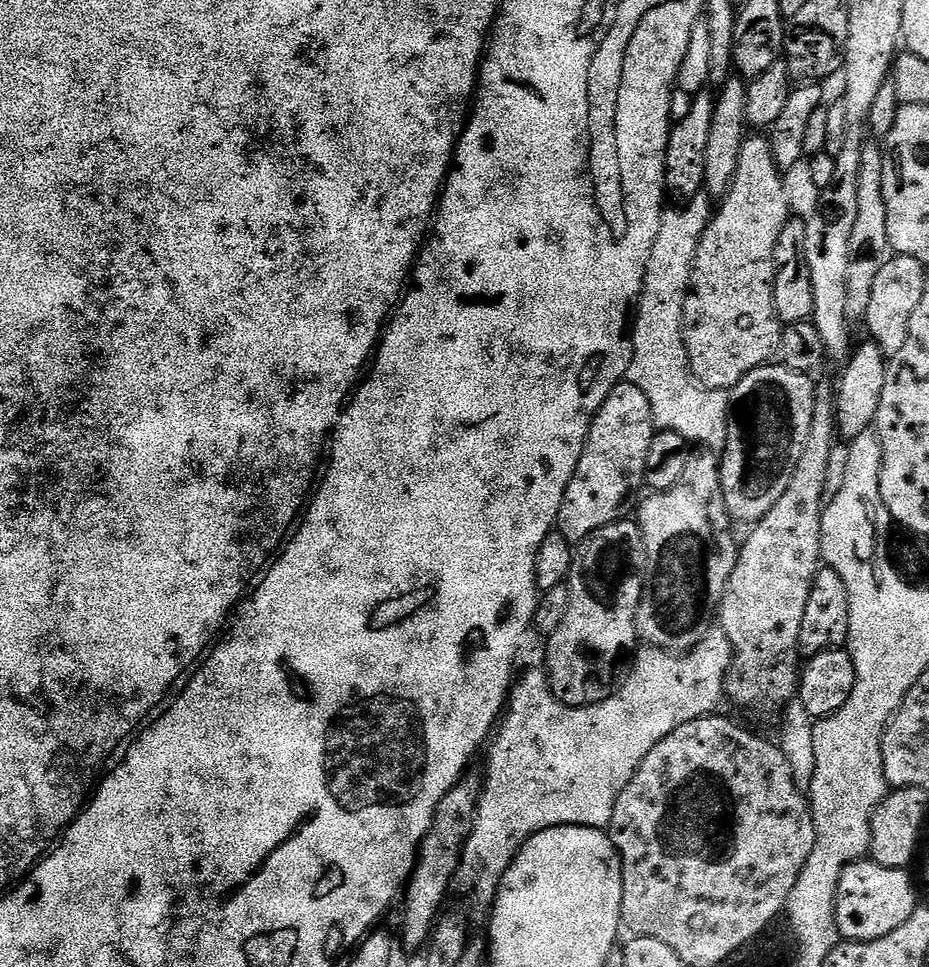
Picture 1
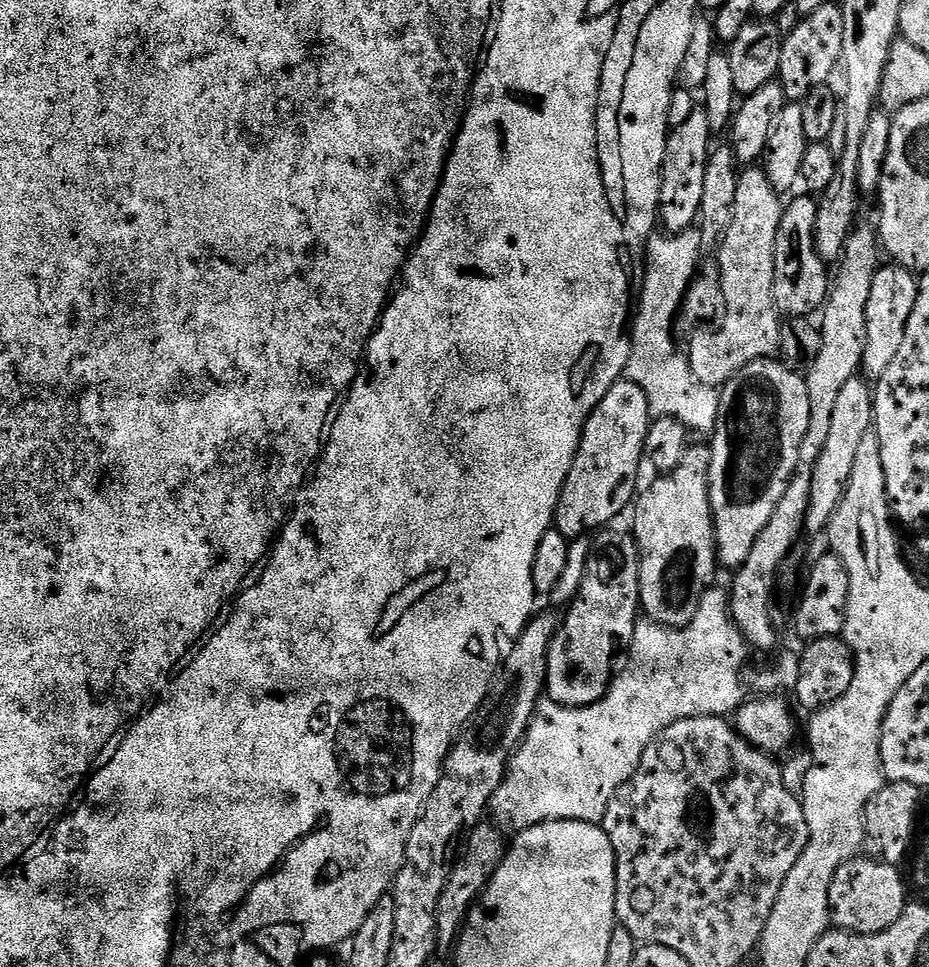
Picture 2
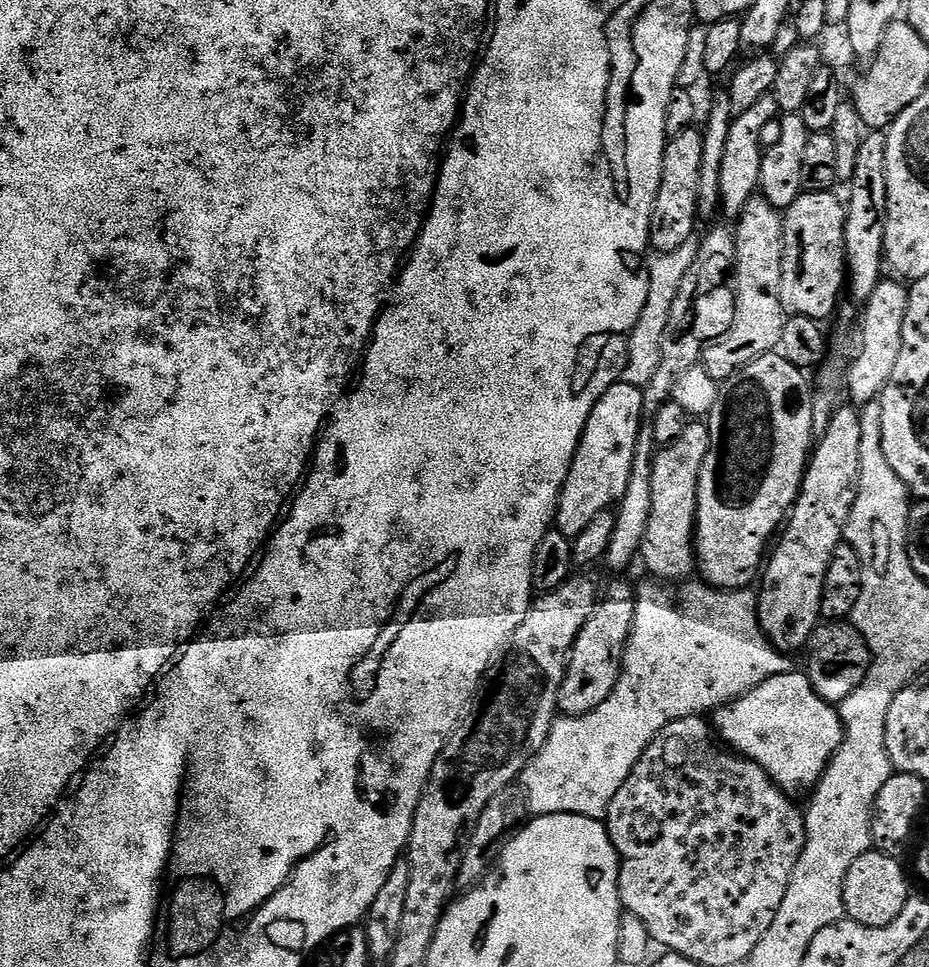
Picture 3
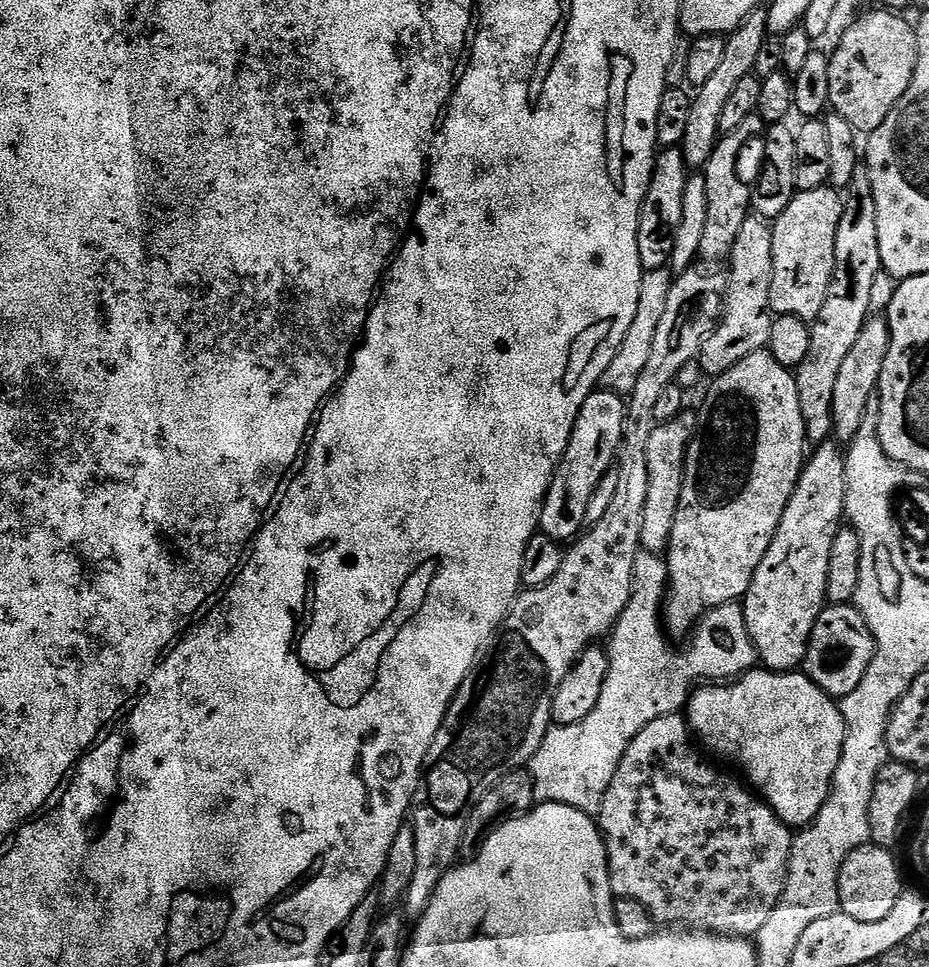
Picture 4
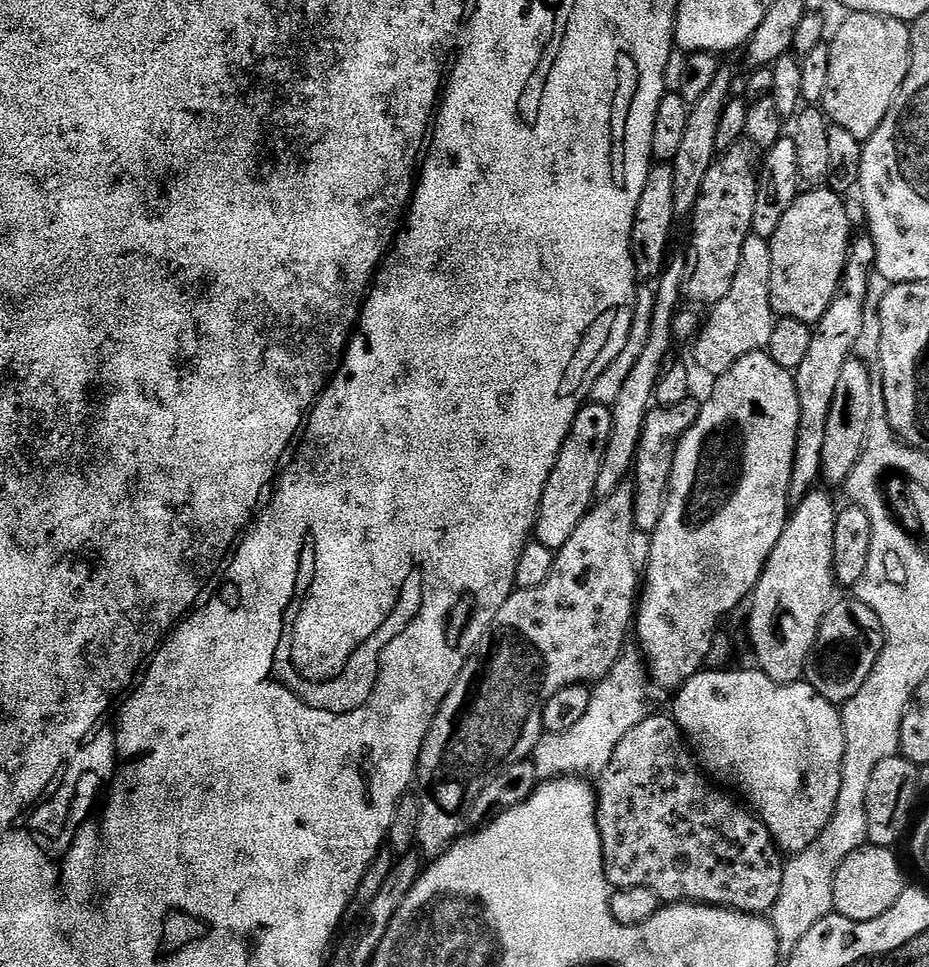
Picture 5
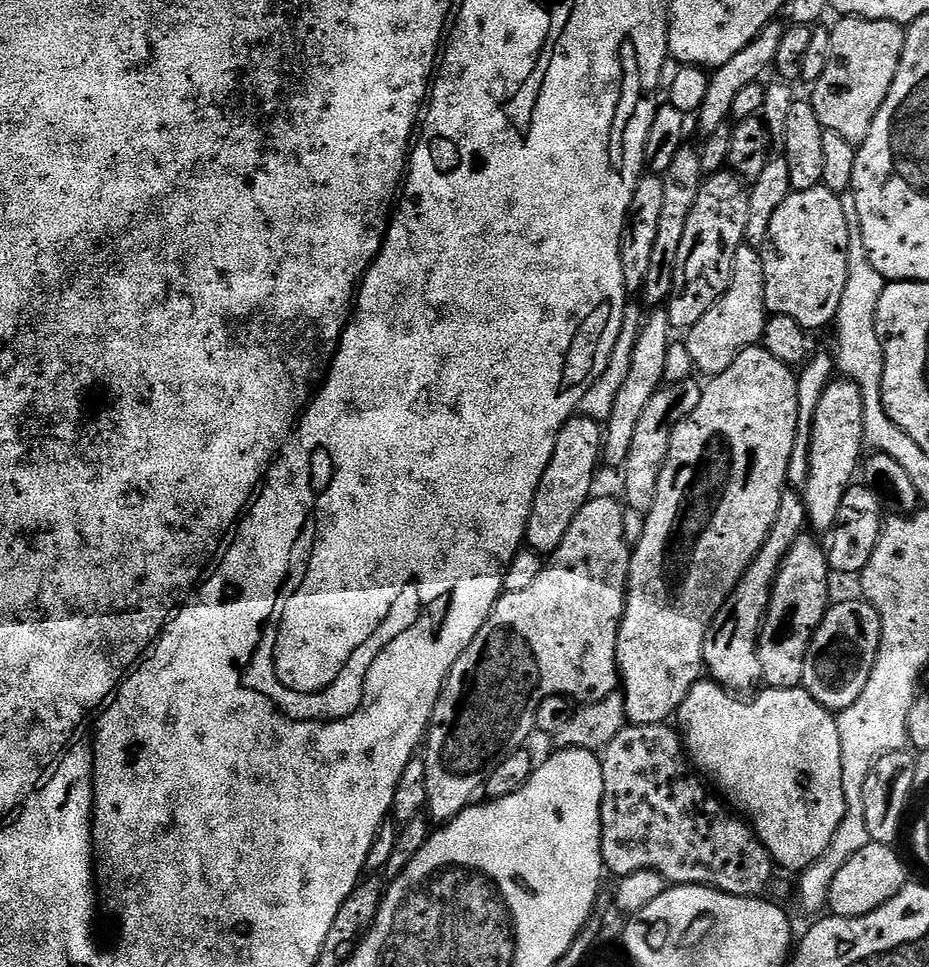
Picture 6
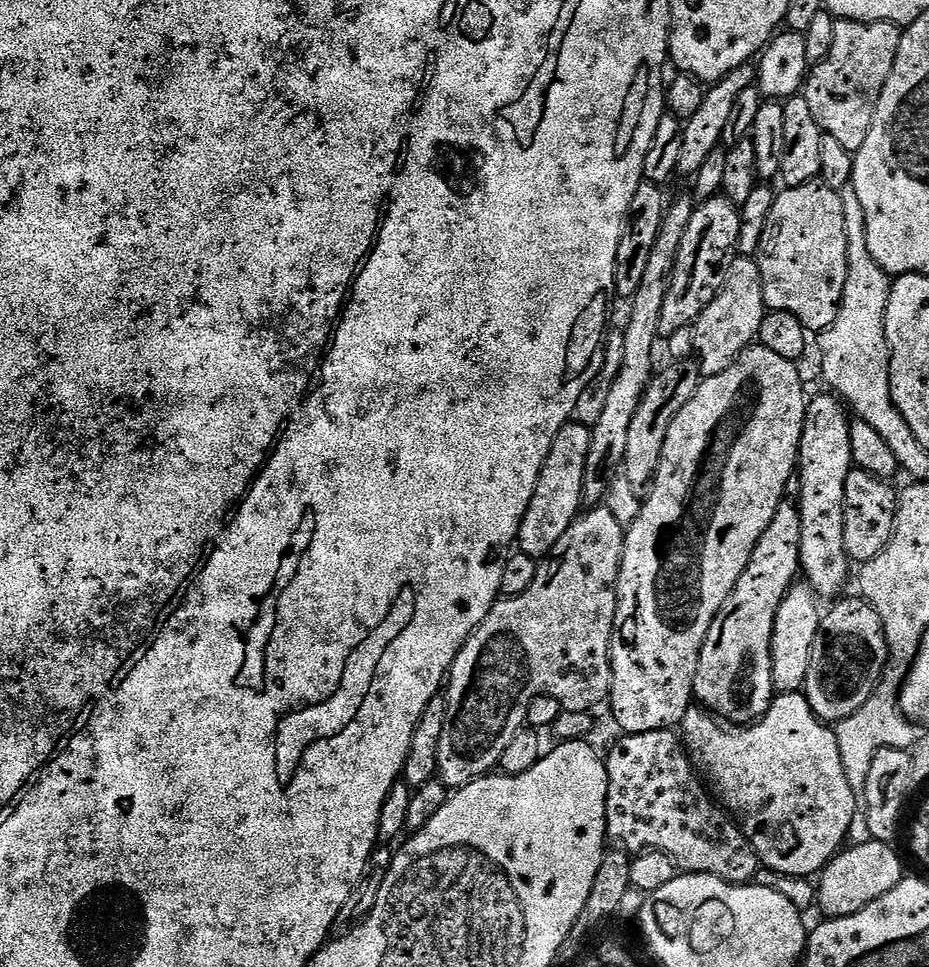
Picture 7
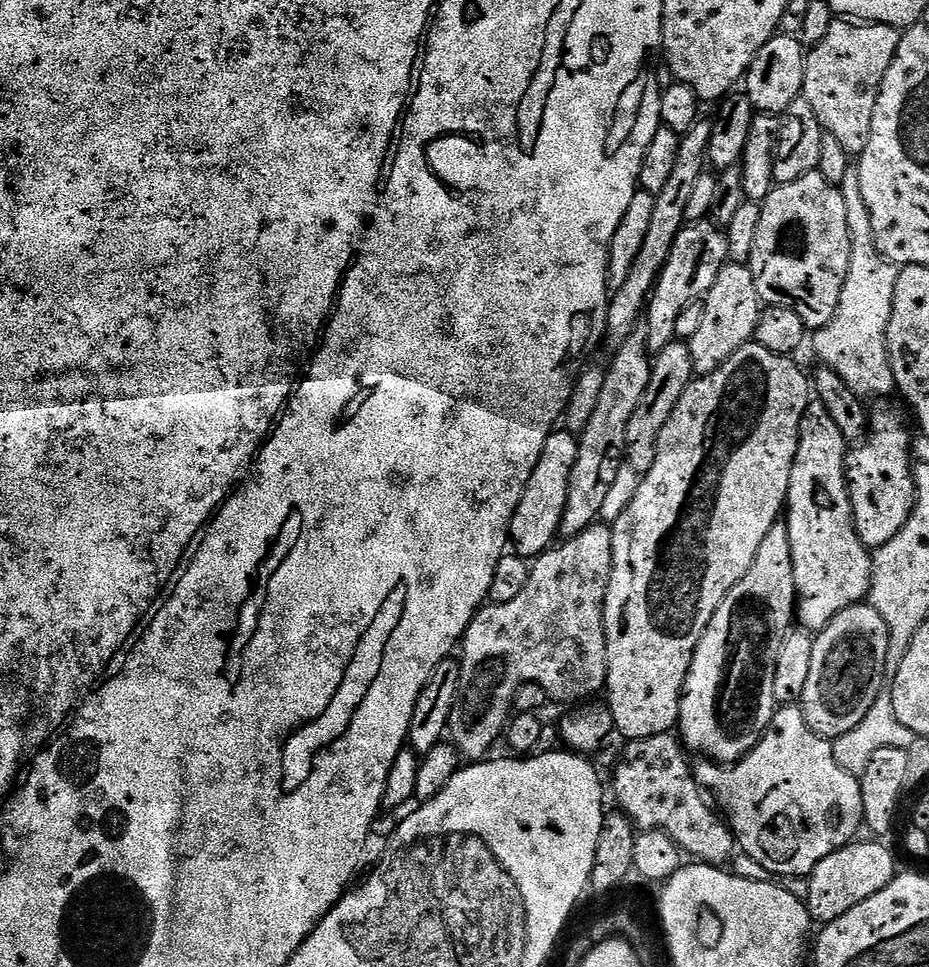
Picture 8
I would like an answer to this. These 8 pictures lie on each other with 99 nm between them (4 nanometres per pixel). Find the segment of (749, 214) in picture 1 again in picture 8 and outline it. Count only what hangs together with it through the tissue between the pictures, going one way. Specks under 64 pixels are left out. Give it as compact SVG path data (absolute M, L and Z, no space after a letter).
M724 264L722 270L718 270L714 286L710 286L702 299L702 323L694 338L687 341L696 376L708 376L721 368L742 346L753 343L762 311L758 286L754 286L754 274L747 264Z

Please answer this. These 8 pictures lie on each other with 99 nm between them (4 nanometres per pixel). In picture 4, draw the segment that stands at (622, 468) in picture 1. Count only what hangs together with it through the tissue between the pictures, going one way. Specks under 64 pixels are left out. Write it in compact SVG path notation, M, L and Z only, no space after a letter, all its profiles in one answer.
M597 390L588 395L586 402L582 402L582 410L578 410L574 430L570 434L570 442L552 476L544 499L540 515L540 532L543 535L561 542L575 541L581 535L586 524L584 515L587 503L603 476L613 471L620 455L625 411L625 397L618 392Z

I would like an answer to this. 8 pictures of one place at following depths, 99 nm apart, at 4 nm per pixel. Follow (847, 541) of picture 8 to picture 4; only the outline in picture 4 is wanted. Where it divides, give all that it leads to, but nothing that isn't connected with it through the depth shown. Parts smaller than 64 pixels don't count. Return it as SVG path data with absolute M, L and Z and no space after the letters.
M873 314L862 326L862 334L858 334L858 342L854 342L850 354L842 362L838 374L838 382L834 386L834 406L832 407L832 431L841 445L851 444L852 439L862 427L862 418L866 414L866 406L870 396L878 392L882 362L886 362L886 354L890 350L890 330L888 321L883 315Z

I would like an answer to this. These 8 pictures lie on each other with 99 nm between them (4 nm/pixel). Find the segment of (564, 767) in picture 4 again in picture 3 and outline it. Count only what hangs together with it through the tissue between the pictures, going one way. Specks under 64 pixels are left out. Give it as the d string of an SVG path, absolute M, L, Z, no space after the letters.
M656 582L635 589L634 622L624 646L620 677L606 702L585 716L561 715L555 721L539 752L524 767L522 791L533 817L550 814L578 814L603 821L608 815L614 794L622 790L622 782L630 778L630 770L642 758L646 746L667 724L678 718L704 716L723 704L739 700L766 678L789 671L789 657L780 652L766 638L760 628L758 596L748 588L721 590L701 583L700 596L692 588L677 594L677 604L663 592Z

